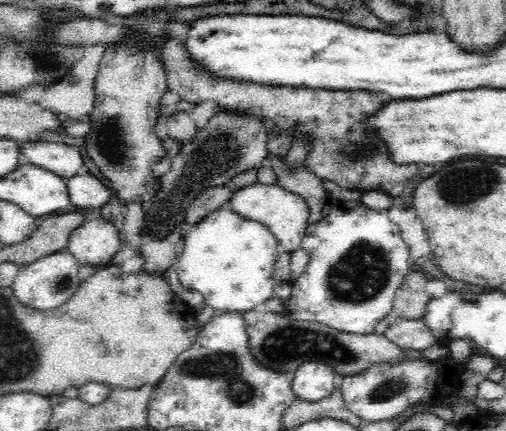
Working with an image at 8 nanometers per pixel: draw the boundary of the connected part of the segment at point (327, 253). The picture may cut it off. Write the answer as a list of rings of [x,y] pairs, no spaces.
[[[338,200],[331,207],[317,224],[307,224],[301,247],[308,253],[309,261],[302,276],[292,284],[291,295],[284,300],[286,310],[281,314],[294,320],[320,323],[348,334],[374,333],[376,324],[392,315],[396,290],[412,270],[408,245],[400,235],[400,227],[388,217],[386,206],[375,210],[365,208],[362,201]]]

